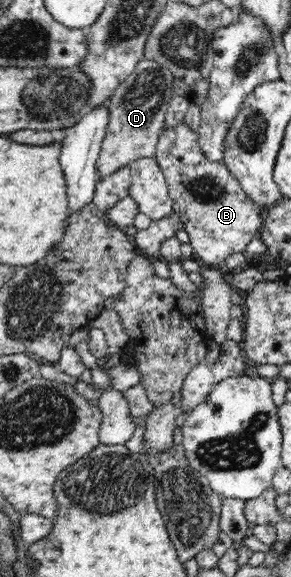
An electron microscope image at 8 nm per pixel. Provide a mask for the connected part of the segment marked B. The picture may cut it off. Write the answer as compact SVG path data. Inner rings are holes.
M183 121L172 127L165 127L159 134L154 157L164 173L168 192L173 202L173 210L179 214L183 222L184 231L192 246L193 256L196 260L200 260L203 266L221 267L226 258L232 254L244 252L248 243L259 237L265 212L246 198L245 190L242 190L242 186L230 174L223 161L212 162L206 158L199 145L198 131L192 130Z

